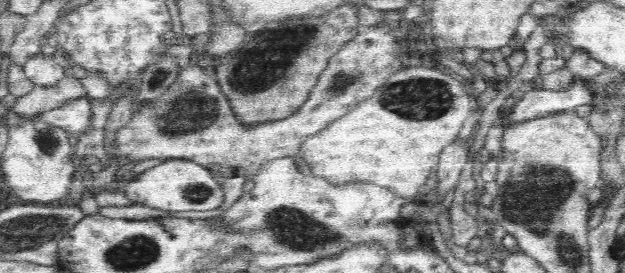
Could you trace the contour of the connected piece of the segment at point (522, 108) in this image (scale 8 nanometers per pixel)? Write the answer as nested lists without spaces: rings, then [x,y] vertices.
[[[575,80],[574,86],[567,90],[533,89],[523,95],[519,102],[507,113],[503,120],[504,127],[549,116],[557,112],[571,111],[576,106],[594,104],[595,92],[591,90],[591,84],[584,80]]]

